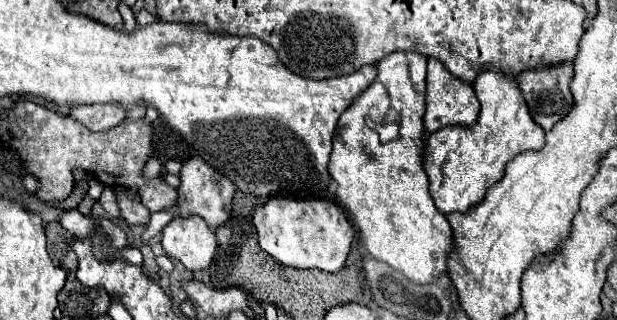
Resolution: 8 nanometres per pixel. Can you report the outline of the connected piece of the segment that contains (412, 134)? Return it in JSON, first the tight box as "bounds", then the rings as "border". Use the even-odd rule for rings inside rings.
{"bounds":[328,51,454,285],"border":[[[394,51],[378,63],[376,81],[340,117],[328,163],[328,171],[338,183],[336,193],[350,211],[364,249],[416,285],[434,283],[448,273],[446,263],[454,245],[452,227],[446,215],[436,209],[422,169],[426,61],[416,51]],[[366,119],[398,123],[400,135],[394,143],[400,145],[380,143],[378,133],[368,129]]]}

